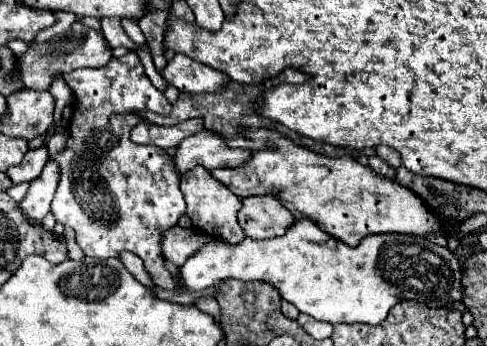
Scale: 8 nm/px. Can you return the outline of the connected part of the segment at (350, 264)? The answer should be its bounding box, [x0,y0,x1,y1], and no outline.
[180,220,464,324]

